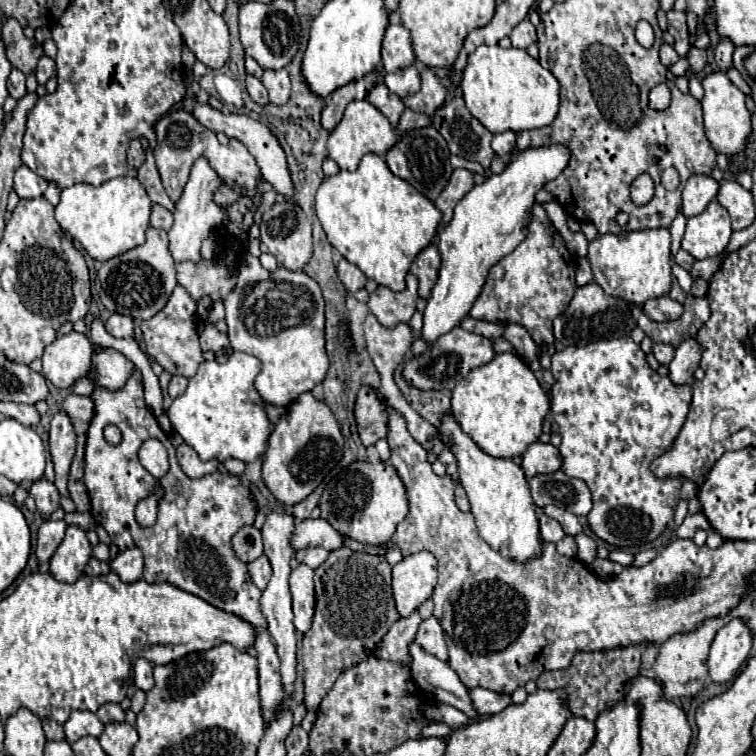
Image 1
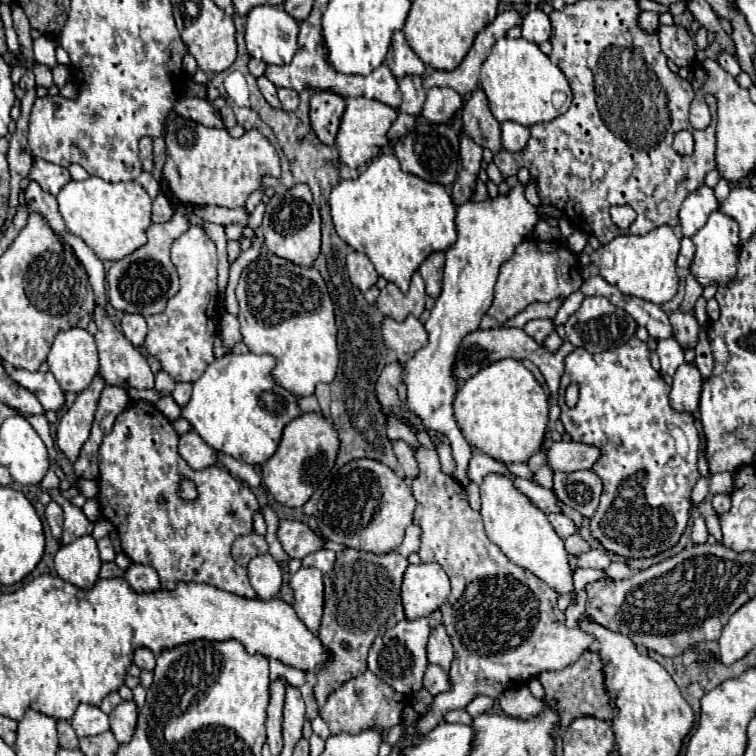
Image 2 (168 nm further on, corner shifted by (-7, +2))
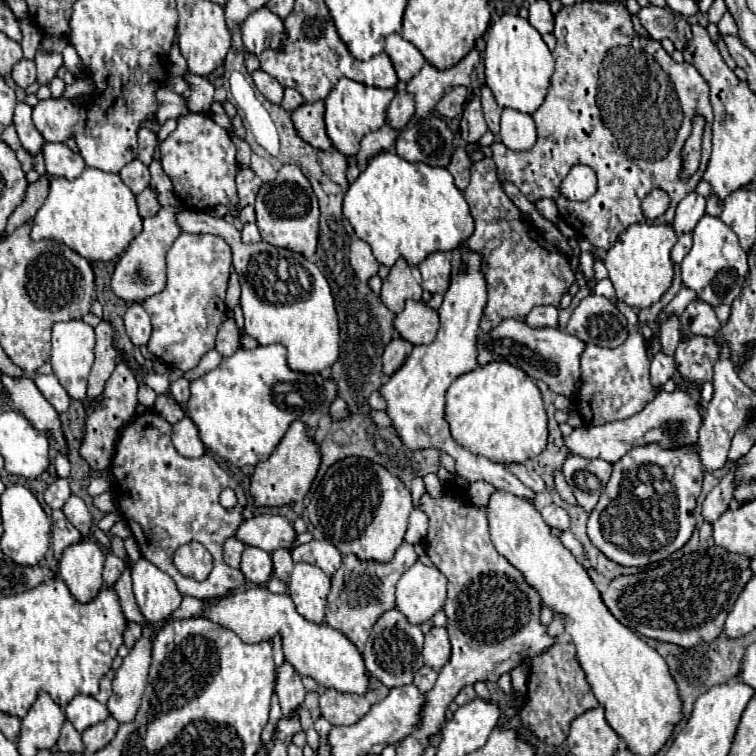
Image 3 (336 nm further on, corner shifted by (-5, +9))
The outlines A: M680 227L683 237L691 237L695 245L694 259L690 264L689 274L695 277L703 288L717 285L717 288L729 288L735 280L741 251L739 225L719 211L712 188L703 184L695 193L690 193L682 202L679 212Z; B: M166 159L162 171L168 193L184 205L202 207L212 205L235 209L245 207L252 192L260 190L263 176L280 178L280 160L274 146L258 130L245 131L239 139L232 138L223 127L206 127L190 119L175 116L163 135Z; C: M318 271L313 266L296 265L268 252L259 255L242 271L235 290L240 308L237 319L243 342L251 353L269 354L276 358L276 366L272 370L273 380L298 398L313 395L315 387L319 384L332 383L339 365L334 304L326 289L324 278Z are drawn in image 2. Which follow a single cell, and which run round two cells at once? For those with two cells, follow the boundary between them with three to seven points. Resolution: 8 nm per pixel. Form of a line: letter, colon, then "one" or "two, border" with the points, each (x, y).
A: two, border (718, 210), (714, 210), (707, 217), (704, 224), (692, 237)
B: one
C: one

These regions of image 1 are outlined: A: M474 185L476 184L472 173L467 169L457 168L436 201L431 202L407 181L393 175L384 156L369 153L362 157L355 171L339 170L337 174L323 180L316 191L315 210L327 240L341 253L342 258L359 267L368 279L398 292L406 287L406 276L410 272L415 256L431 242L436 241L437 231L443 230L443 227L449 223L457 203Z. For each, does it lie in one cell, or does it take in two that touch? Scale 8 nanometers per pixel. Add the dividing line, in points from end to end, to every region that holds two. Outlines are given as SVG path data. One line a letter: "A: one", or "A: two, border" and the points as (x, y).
A: two, border (434, 202), (434, 206), (441, 214), (437, 226), (438, 230)

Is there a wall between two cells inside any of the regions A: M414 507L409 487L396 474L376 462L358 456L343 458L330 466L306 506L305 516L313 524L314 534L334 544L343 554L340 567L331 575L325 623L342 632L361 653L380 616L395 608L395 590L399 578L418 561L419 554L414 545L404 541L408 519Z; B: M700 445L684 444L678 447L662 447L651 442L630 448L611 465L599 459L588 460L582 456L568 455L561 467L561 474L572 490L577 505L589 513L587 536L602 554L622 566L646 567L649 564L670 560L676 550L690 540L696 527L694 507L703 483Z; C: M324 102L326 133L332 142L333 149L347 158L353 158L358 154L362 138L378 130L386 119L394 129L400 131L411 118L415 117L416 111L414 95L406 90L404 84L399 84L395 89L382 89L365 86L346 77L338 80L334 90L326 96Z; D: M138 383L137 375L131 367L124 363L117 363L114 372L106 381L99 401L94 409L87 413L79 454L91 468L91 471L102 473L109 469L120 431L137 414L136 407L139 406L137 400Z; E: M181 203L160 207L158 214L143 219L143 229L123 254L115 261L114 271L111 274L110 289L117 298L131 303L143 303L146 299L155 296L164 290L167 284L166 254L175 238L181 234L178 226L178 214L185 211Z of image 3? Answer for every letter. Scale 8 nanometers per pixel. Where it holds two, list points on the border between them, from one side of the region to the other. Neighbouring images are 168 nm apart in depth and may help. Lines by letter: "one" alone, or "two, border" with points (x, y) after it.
A: two, border (403, 540), (388, 561), (362, 559), (350, 552), (343, 555)
B: two, border (611, 465), (607, 482), (600, 491), (599, 498), (590, 513)
C: two, border (396, 88), (392, 101), (386, 111), (387, 118)
D: one
E: one

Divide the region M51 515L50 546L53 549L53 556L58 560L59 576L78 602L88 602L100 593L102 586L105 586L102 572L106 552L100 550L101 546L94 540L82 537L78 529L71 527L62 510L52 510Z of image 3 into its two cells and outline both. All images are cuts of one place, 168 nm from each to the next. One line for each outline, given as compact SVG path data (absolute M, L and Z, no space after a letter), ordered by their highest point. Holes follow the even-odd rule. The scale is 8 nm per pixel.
M52 510L51 514L51 548L55 559L60 559L66 547L82 539L78 529L69 525L62 510Z
M88 537L65 548L58 559L59 576L72 596L85 603L96 597L105 582L102 572L106 552Z

